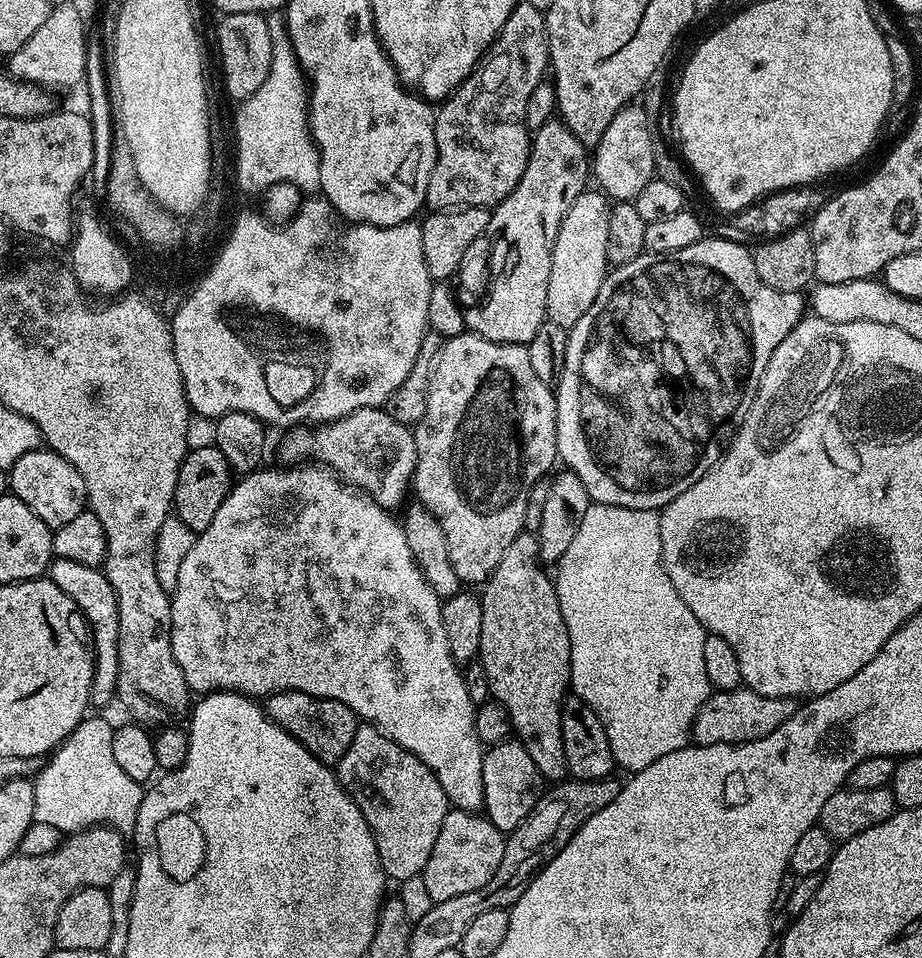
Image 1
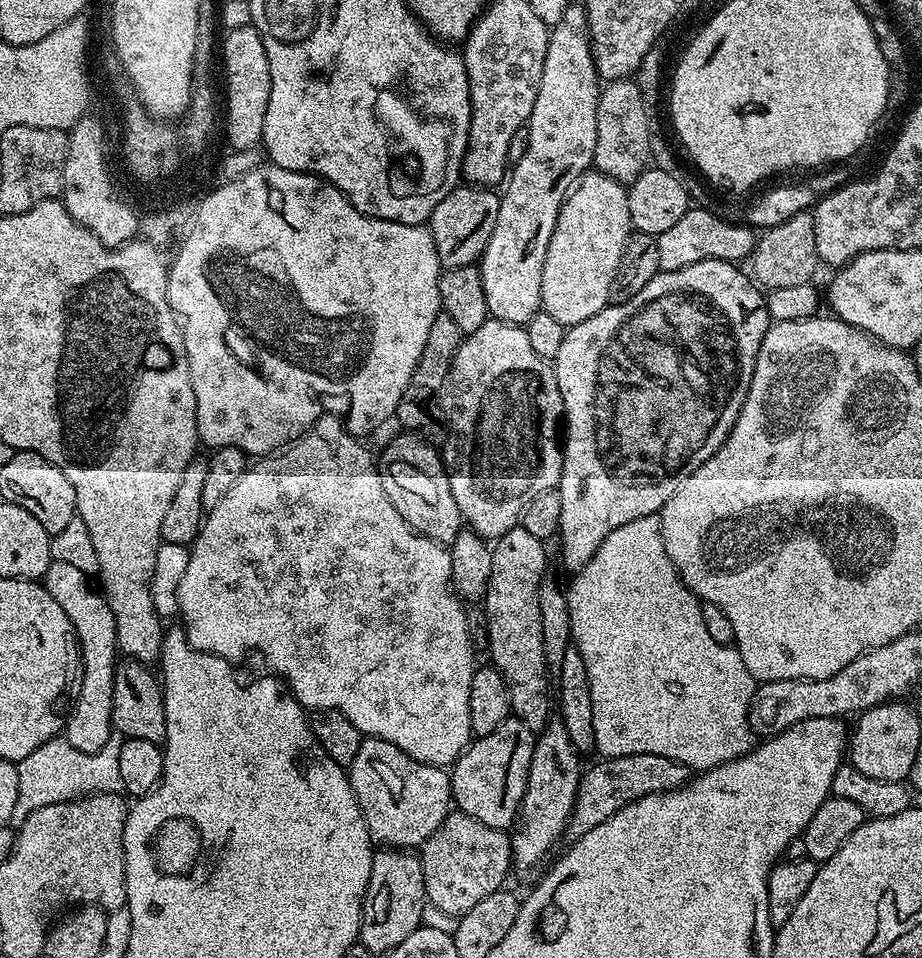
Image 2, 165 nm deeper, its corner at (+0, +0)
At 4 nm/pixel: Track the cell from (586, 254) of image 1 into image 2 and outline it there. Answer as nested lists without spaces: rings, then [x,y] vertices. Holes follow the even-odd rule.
[[[585,172],[564,199],[554,234],[550,234],[546,266],[542,270],[543,312],[570,329],[607,308],[610,286],[633,232],[627,187],[601,172]]]

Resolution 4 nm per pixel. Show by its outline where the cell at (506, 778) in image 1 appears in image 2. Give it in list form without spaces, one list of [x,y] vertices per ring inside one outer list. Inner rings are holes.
[[[510,718],[485,736],[476,736],[451,765],[452,799],[461,812],[486,826],[511,829],[526,790],[536,736],[522,721]]]

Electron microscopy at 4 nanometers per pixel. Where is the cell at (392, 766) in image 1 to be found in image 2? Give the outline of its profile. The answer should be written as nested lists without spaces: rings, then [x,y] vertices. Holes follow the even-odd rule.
[[[379,738],[361,739],[347,774],[368,833],[384,848],[419,849],[442,826],[454,804],[452,777],[445,769],[418,762],[398,746]]]

